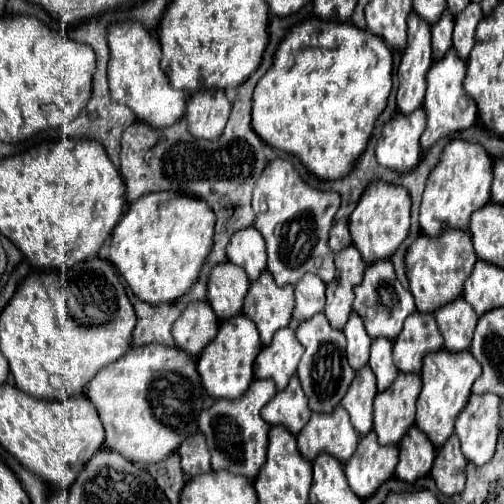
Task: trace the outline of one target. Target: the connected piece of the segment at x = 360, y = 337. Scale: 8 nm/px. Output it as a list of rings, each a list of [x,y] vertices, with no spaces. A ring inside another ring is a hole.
[[[356,313],[350,315],[348,323],[344,325],[344,335],[346,335],[346,341],[348,341],[346,357],[348,357],[350,367],[352,369],[364,367],[368,363],[368,351],[370,351],[372,339],[368,337],[360,315],[356,315]]]

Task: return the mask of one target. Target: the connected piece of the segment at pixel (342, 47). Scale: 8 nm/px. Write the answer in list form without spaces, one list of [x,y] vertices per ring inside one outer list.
[[[314,19],[314,25],[312,25],[312,21],[302,21],[296,27],[292,27],[288,31],[288,35],[282,39],[282,43],[278,45],[278,51],[274,53],[272,67],[266,71],[266,75],[256,85],[254,99],[252,99],[252,127],[260,135],[260,139],[264,139],[270,147],[286,151],[286,153],[298,157],[302,161],[302,165],[308,171],[312,171],[316,177],[320,177],[320,179],[338,179],[338,175],[346,175],[352,169],[352,163],[356,163],[356,155],[360,151],[364,151],[364,147],[366,147],[366,143],[368,143],[368,139],[372,135],[374,123],[376,123],[378,115],[384,111],[384,107],[386,107],[390,89],[392,89],[392,53],[390,53],[388,45],[384,43],[384,39],[380,39],[378,35],[372,35],[366,29],[352,27],[352,23],[348,23],[348,21],[340,23],[340,21]]]

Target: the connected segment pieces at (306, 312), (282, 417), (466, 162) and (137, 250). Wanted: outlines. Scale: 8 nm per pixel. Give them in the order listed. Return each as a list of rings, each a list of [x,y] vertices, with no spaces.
[[[308,273],[304,275],[296,287],[294,287],[294,295],[296,295],[296,307],[294,307],[294,321],[300,323],[300,319],[308,319],[316,313],[322,311],[324,307],[324,281],[318,279],[316,275]]]
[[[296,375],[290,379],[284,391],[278,391],[274,395],[268,407],[264,407],[262,415],[268,425],[284,425],[288,431],[292,431],[292,435],[298,435],[300,427],[304,427],[304,423],[308,421],[310,409]]]
[[[454,139],[446,145],[438,165],[432,169],[426,181],[422,205],[420,205],[420,227],[428,237],[440,235],[444,229],[468,229],[470,215],[490,201],[492,185],[492,157],[478,143]]]
[[[170,191],[146,193],[122,215],[112,233],[110,261],[146,303],[172,303],[196,281],[212,249],[214,211],[204,199],[172,195]]]

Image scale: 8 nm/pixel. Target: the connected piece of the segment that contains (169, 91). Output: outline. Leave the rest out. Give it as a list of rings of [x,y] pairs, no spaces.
[[[112,23],[106,27],[106,39],[110,49],[108,89],[112,101],[130,107],[138,121],[160,129],[170,127],[178,119],[182,119],[186,95],[182,89],[176,89],[160,69],[162,47],[158,43],[158,28],[156,31],[156,34],[147,31],[140,23]]]

